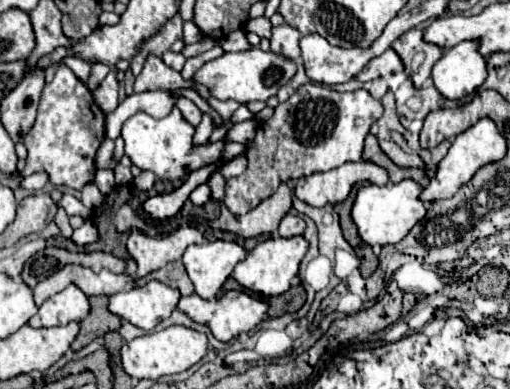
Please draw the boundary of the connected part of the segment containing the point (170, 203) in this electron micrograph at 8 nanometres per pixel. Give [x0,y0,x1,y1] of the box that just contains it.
[143,163,223,221]

